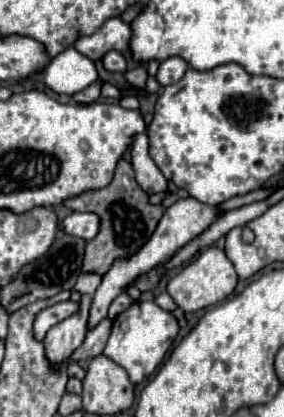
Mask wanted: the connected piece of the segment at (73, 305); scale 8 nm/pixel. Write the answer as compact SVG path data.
M72 300L54 304L54 306L50 306L50 308L44 308L44 310L38 312L38 316L34 318L34 326L32 326L34 338L42 342L44 336L46 336L46 332L48 332L54 324L62 322L66 316L74 314L76 310L78 310L78 302L72 302Z

